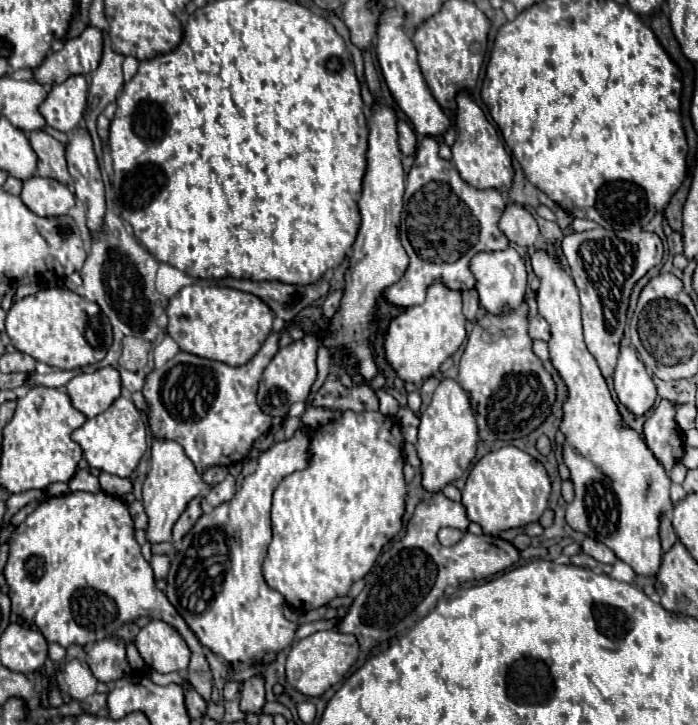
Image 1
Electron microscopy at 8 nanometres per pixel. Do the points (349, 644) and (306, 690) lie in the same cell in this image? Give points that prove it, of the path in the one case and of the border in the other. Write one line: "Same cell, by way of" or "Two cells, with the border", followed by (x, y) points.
Same cell, by way of (305, 682)

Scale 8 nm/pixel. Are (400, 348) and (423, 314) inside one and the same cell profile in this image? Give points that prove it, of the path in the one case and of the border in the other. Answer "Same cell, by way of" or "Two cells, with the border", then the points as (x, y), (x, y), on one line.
Same cell, by way of (400, 339)

